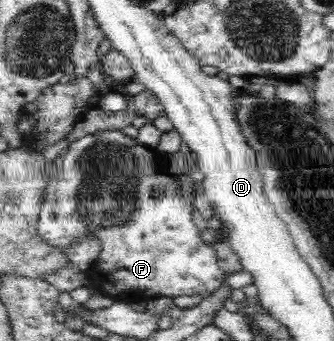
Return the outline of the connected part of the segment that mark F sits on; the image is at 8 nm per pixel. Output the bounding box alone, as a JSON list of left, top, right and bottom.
[38,130,226,303]

